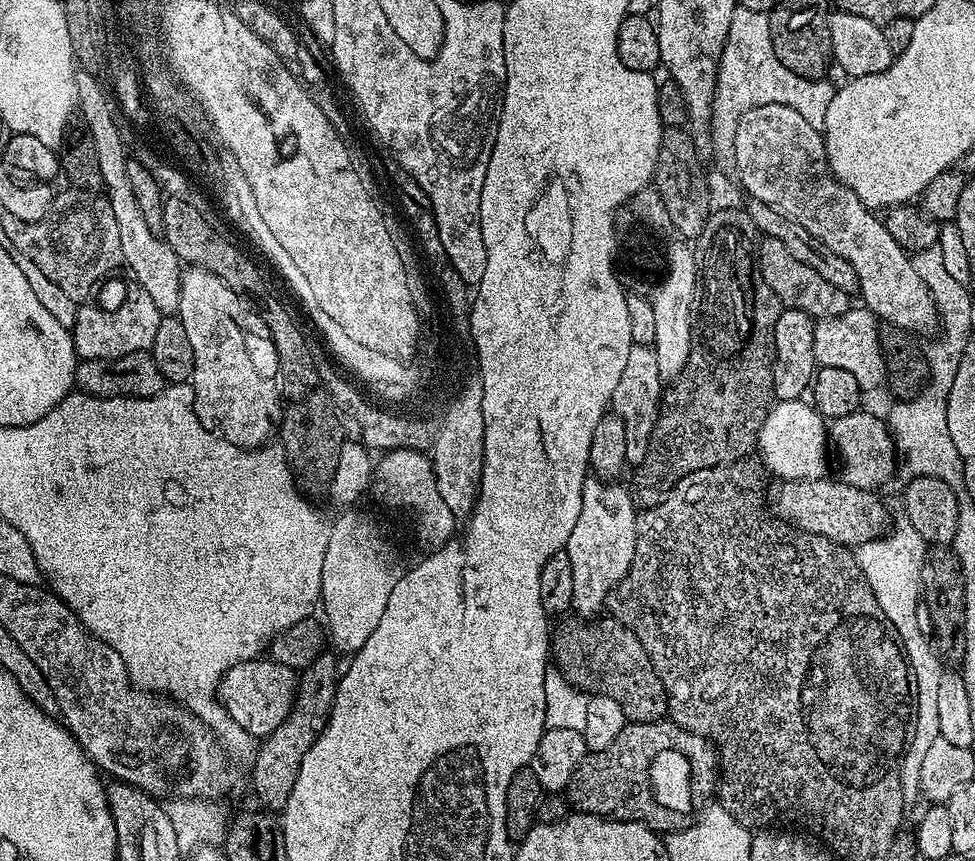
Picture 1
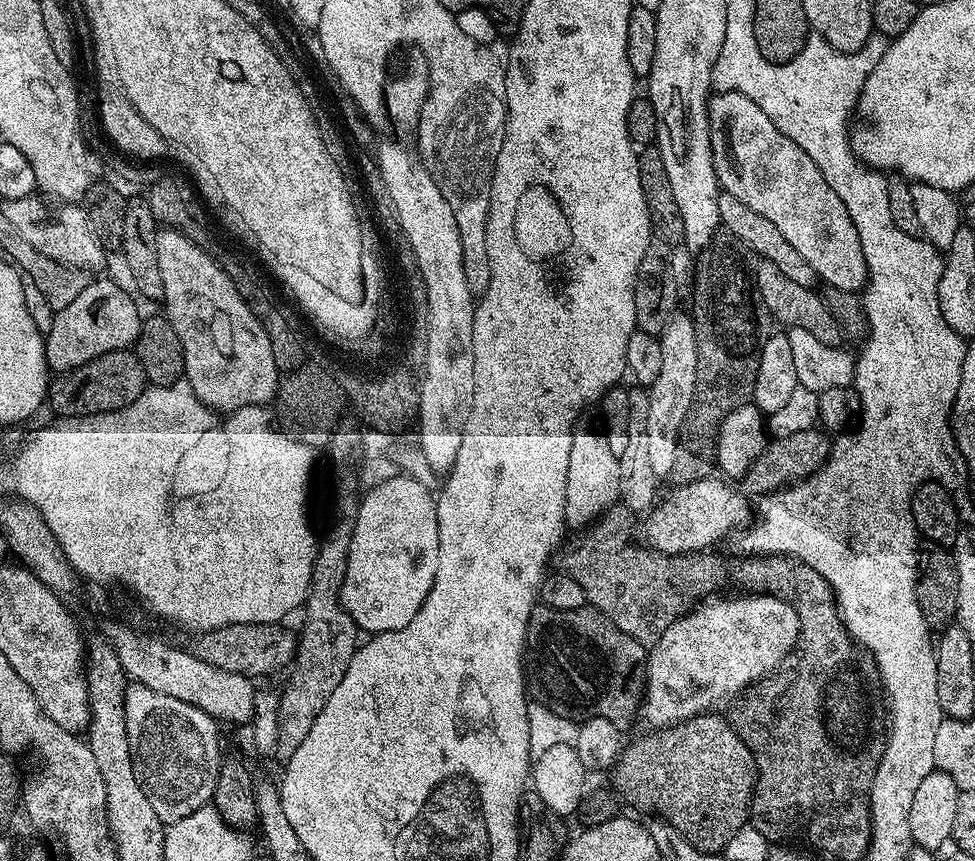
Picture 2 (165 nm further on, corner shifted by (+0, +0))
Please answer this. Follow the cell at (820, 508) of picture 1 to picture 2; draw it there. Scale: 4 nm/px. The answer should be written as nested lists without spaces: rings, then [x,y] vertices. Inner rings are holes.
[[[707,478],[675,485],[675,487],[672,488],[673,492],[670,493],[665,500],[663,497],[663,499],[643,517],[643,520],[645,519],[644,536],[648,539],[645,540],[647,547],[658,552],[663,552],[667,556],[683,556],[694,552],[703,552],[711,549],[711,544],[716,543],[722,539],[723,536],[730,535],[729,537],[731,537],[733,533],[743,529],[745,525],[753,519],[754,508],[750,503],[749,497],[737,490],[733,485],[732,489],[730,485],[723,484],[722,481],[714,479],[715,478]]]

